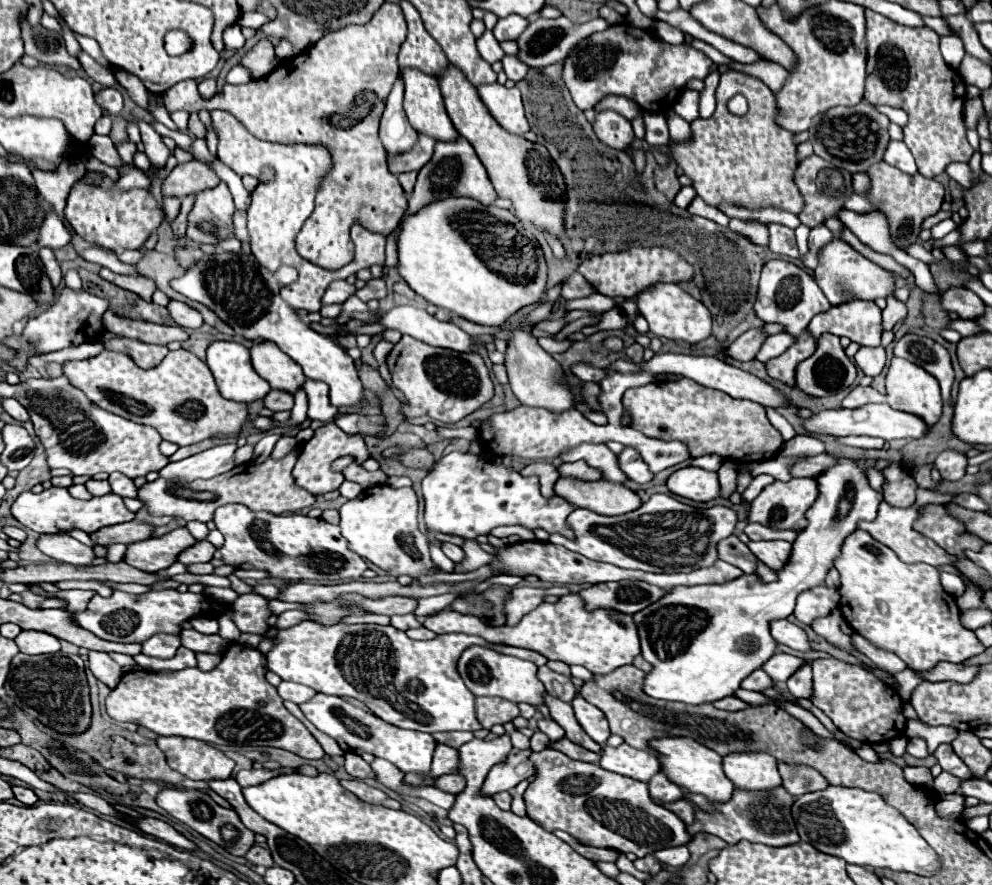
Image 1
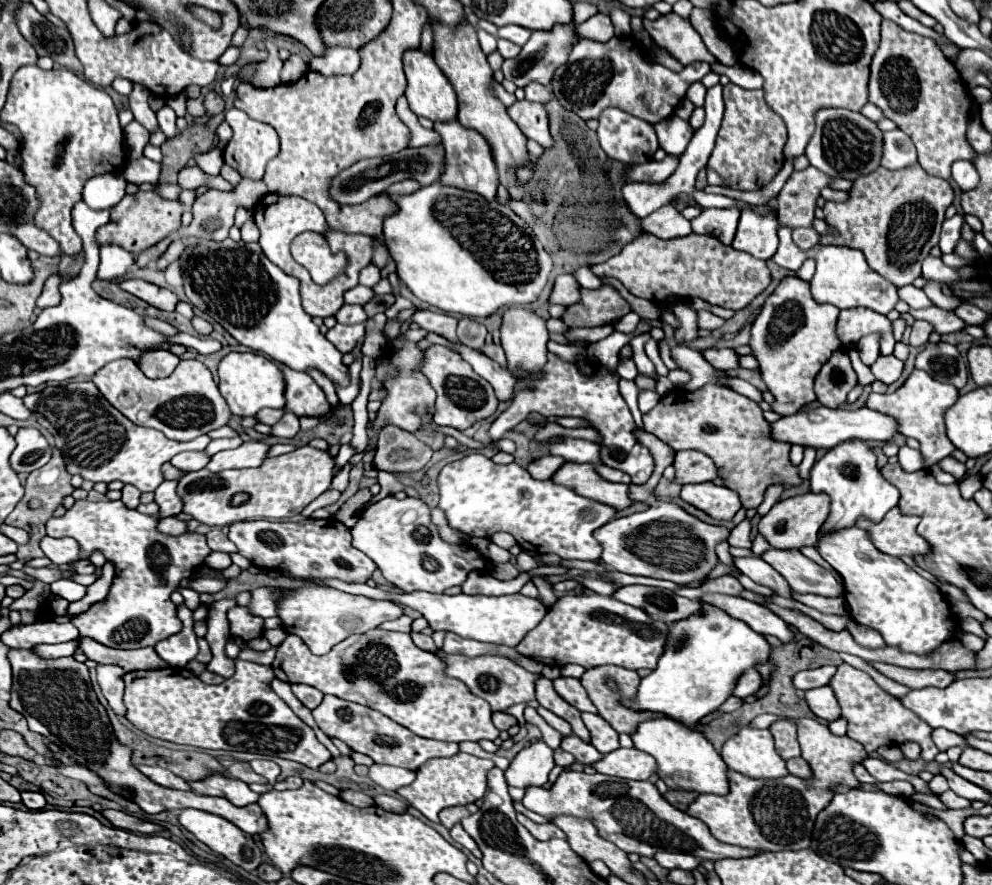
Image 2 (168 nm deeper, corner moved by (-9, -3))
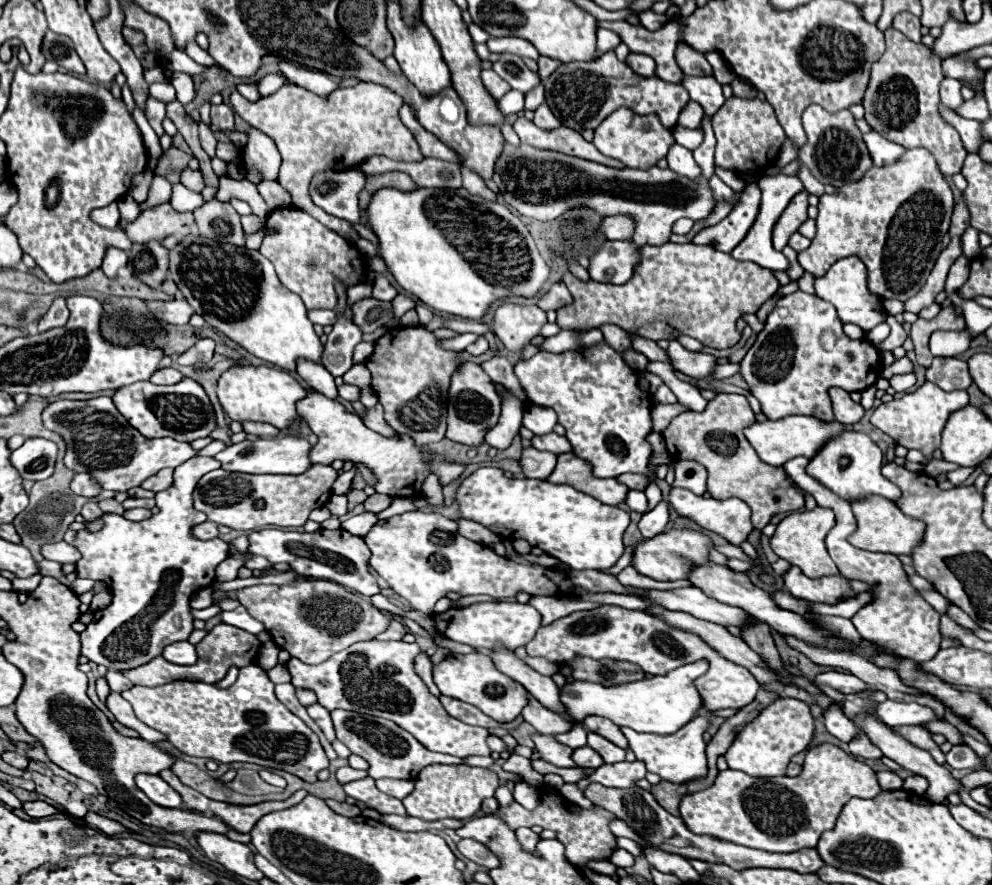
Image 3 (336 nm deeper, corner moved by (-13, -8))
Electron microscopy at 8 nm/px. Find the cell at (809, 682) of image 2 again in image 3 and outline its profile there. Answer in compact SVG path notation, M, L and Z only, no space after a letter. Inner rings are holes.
M835 670L819 674L815 680L821 684L829 684L829 686L841 690L843 694L855 694L855 692L863 692L863 688L869 688L859 678L855 678L853 674L843 674L843 672L835 672Z

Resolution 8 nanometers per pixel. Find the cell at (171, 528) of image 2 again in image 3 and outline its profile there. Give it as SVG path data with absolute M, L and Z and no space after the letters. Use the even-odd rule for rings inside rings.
M203 522L199 526L195 526L195 536L201 538L201 540L211 540L211 538L217 538L219 536L219 526L215 522Z

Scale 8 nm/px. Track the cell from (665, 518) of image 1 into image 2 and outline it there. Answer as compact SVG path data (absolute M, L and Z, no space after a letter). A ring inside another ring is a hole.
M659 501L647 511L627 517L615 517L595 531L603 547L601 561L613 571L643 575L655 579L667 579L675 583L693 583L703 579L711 569L719 565L715 545L729 537L729 529L723 525L709 525L683 511L673 501Z

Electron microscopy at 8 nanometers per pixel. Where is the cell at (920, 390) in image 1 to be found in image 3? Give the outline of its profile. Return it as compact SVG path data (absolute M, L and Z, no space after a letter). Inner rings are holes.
M925 382L921 388L917 388L915 392L905 394L903 398L895 398L887 404L881 404L873 416L871 416L871 424L879 430L883 430L885 434L889 434L899 446L905 448L915 448L921 450L929 460L933 456L933 450L939 448L941 444L941 430L947 422L947 418L969 406L969 396L965 390L953 390L953 392L945 392L939 386Z

